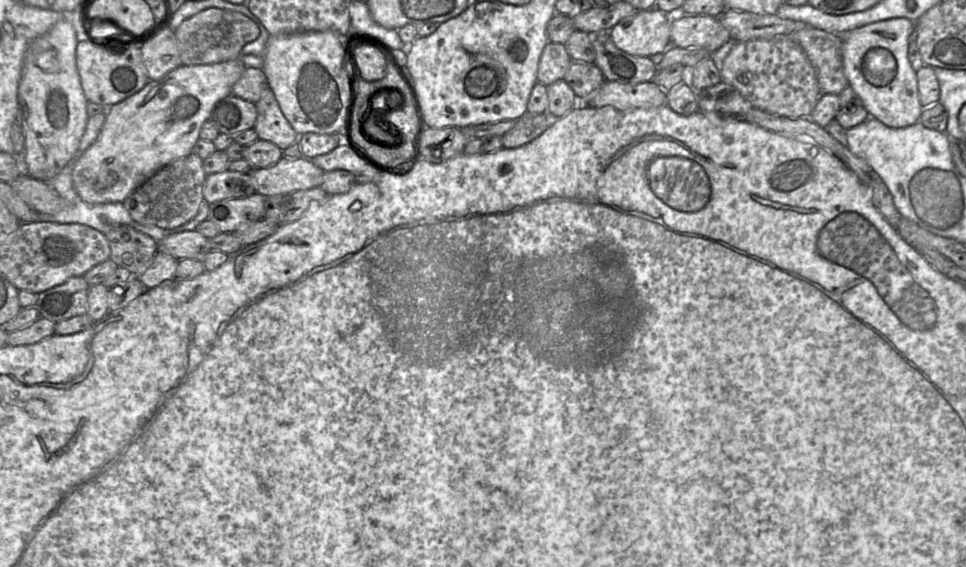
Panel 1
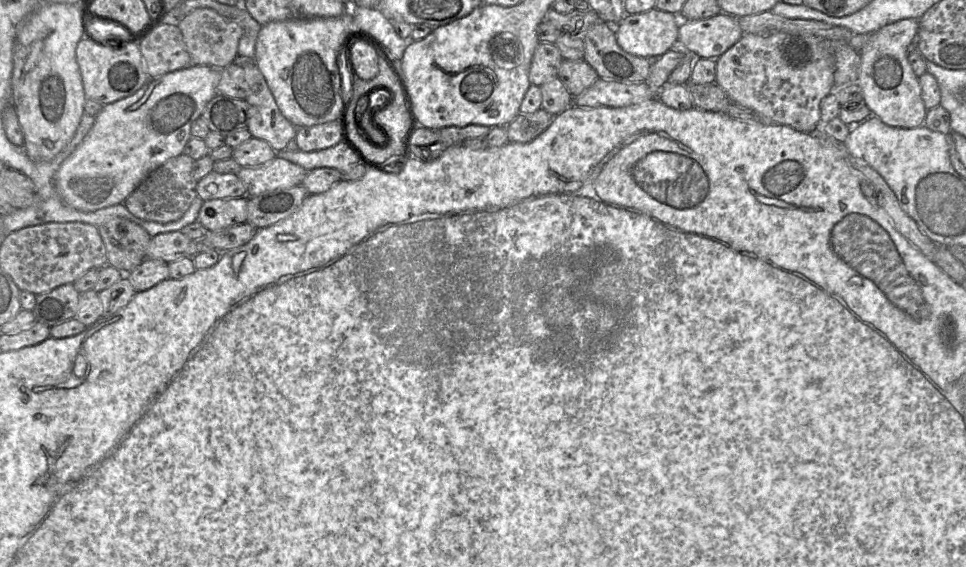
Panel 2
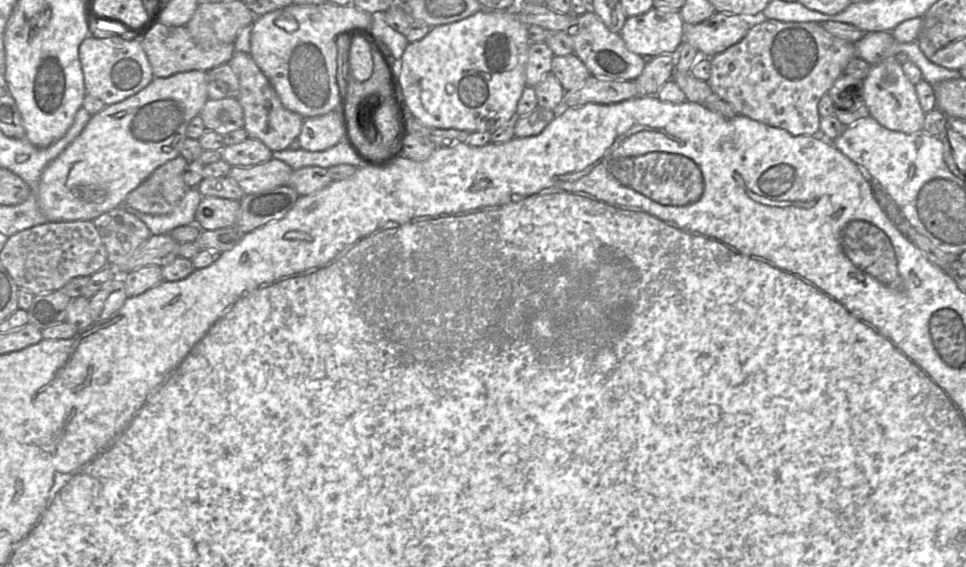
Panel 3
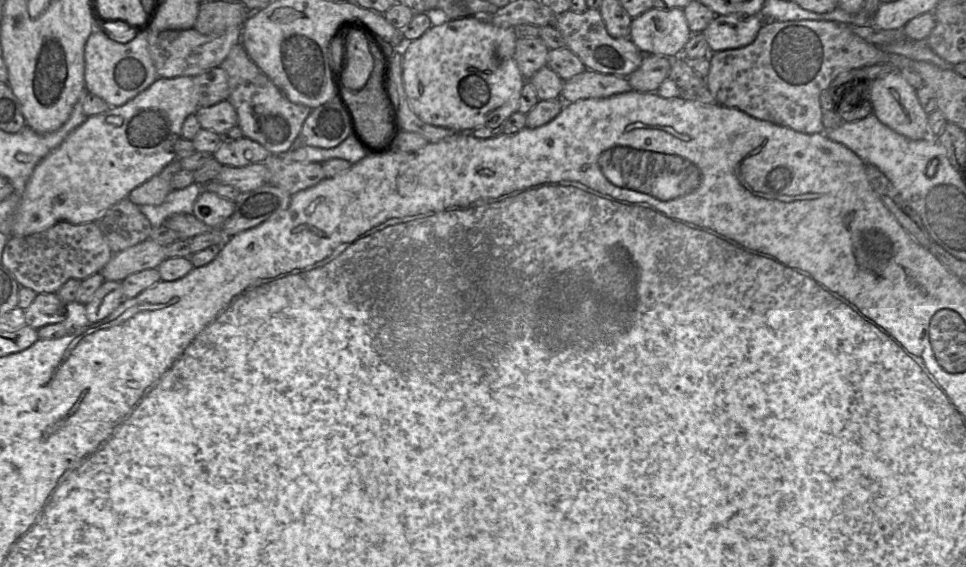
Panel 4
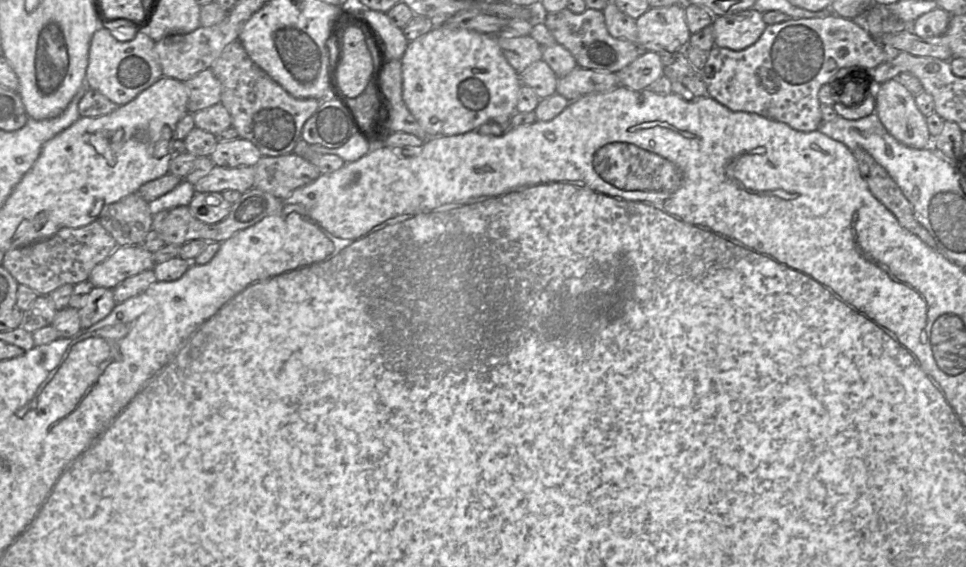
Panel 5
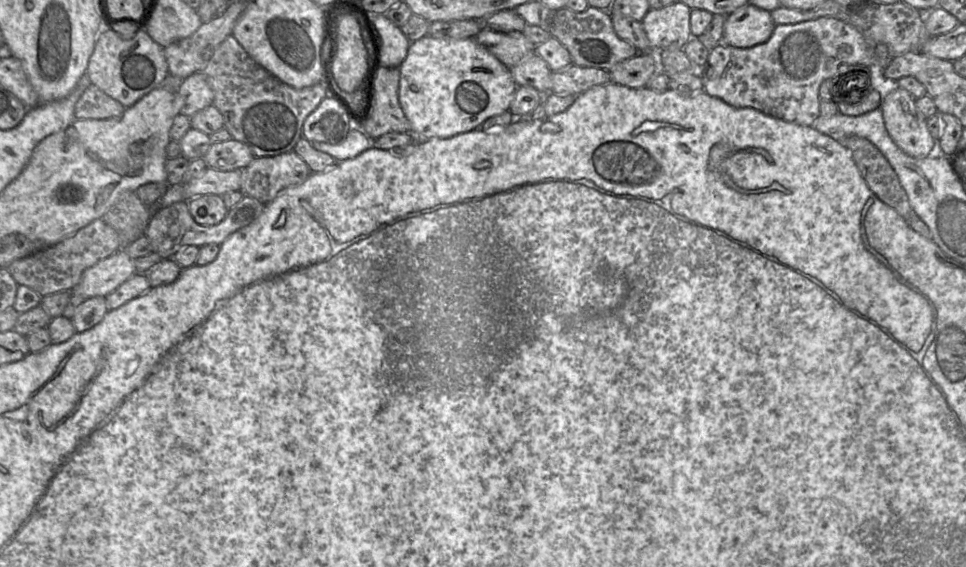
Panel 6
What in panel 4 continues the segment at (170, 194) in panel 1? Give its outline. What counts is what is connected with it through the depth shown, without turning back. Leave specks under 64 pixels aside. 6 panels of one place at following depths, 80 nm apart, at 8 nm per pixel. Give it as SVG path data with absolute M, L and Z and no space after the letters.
M180 159L173 160L158 174L133 189L128 199L138 206L162 204L173 190L171 185L173 175L181 169Z

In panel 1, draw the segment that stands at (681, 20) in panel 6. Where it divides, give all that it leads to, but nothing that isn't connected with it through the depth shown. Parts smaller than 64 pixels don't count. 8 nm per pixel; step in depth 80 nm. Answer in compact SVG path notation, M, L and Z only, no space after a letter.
M658 8L638 11L609 30L616 47L634 56L653 56L671 46L670 26L674 16Z

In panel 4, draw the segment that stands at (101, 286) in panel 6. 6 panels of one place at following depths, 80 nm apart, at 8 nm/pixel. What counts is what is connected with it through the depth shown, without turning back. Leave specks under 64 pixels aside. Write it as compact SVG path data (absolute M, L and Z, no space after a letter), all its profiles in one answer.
M151 239L113 254L100 273L105 281L122 282L131 274L159 267L167 259L166 246Z

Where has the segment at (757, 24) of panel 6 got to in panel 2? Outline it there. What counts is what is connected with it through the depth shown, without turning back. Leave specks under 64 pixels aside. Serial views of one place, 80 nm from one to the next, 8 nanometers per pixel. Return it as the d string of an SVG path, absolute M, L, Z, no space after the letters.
M721 12L700 20L680 20L678 45L696 58L716 60L742 36L738 18Z

